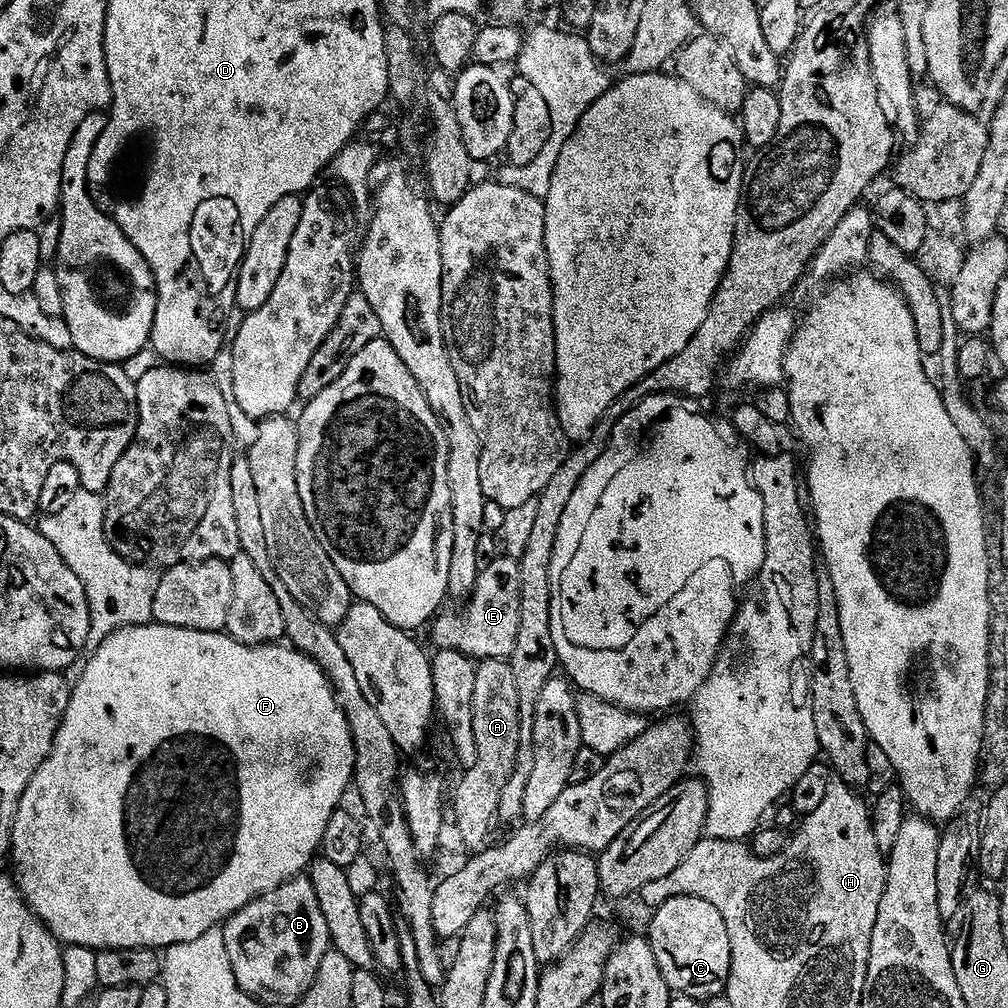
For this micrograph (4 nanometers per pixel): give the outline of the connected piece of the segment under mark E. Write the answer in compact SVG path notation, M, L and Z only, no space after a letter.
M507 554L489 559L481 567L480 577L472 591L471 600L463 605L464 612L435 617L432 640L437 649L458 650L473 660L508 660L518 645L522 626L522 570L519 559Z

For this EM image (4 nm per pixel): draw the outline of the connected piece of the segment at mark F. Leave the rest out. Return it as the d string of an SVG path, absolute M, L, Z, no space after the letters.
M153 622L118 629L114 634L110 634L110 638L106 638L106 642L102 642L102 646L95 649L91 654L93 655L92 661L85 666L80 681L75 681L64 721L61 722L59 730L56 731L56 741L52 744L50 754L34 774L30 786L22 794L16 816L12 819L10 864L16 867L16 872L14 871L16 885L19 886L20 893L24 896L24 900L35 916L56 935L56 939L64 946L77 944L96 952L105 952L106 950L118 950L119 948L167 950L182 942L194 942L194 938L202 938L202 934L223 925L228 917L234 915L234 913L241 912L250 901L256 900L266 892L273 892L275 888L282 886L287 880L297 879L309 867L317 853L321 851L326 826L330 822L331 816L341 807L340 799L347 794L348 787L350 790L354 784L355 742L351 736L346 714L337 700L337 691L328 680L327 674L316 664L316 661L292 646L239 644L237 640L233 640L231 636L224 632L199 632L189 628L175 628L174 626Z

